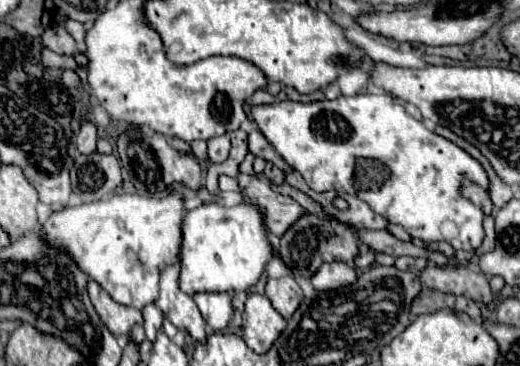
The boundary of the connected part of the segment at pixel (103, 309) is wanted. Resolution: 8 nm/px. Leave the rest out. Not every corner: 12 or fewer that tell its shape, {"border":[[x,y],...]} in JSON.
{"border":[[89,281],[95,311],[115,333],[129,335],[143,325],[139,309],[113,301],[97,281]]}

